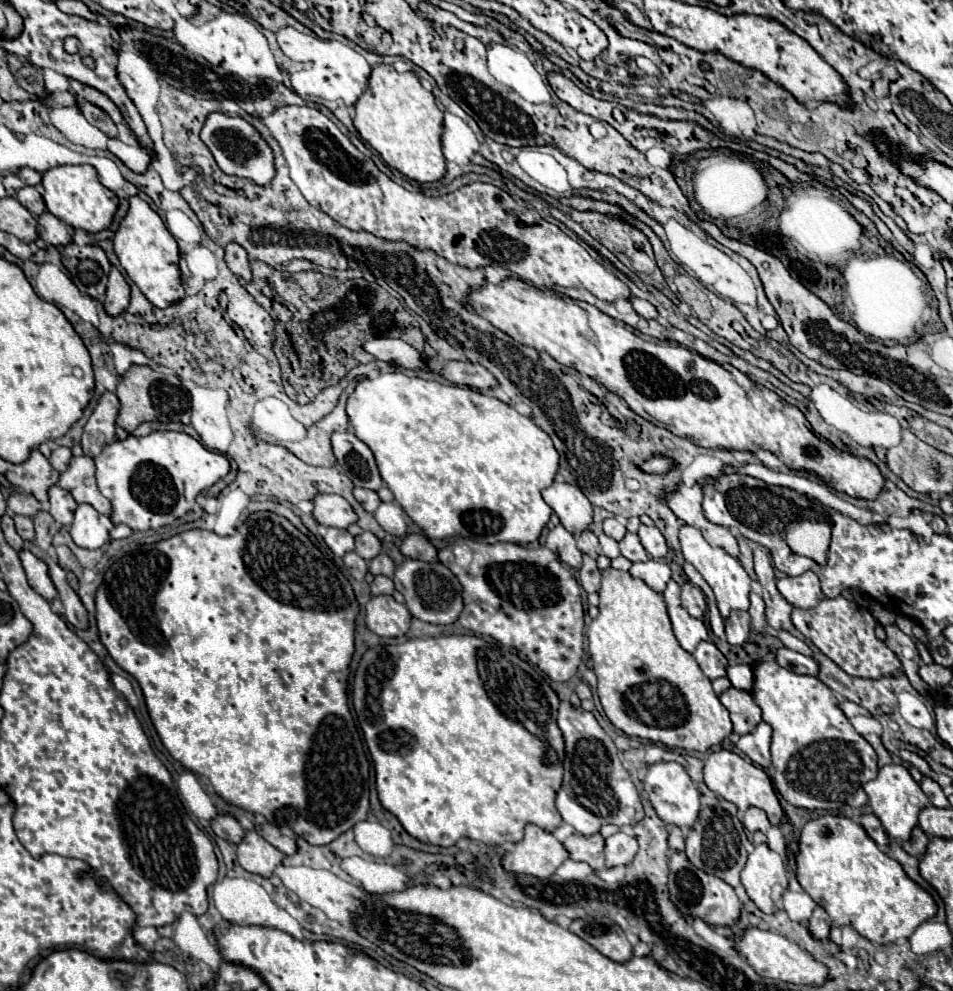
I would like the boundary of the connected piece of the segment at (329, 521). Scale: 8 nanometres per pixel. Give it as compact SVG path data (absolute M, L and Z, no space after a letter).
M318 494L314 500L314 518L322 526L336 526L336 528L348 528L350 524L356 524L358 516L348 500L336 494Z

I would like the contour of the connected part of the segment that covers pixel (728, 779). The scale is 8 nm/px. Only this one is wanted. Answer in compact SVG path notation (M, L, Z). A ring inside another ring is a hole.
M716 750L714 754L710 754L710 758L704 764L704 782L718 796L734 802L740 812L746 812L750 806L756 806L756 808L762 808L768 814L772 826L780 826L782 824L784 810L782 810L782 806L778 802L778 796L776 796L776 790L772 786L772 780L768 778L768 774L760 766L744 760L736 752Z

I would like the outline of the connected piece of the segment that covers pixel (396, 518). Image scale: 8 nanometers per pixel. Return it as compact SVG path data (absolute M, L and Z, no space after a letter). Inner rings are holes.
M382 502L378 506L378 510L374 512L376 520L380 522L380 526L392 534L392 536L404 536L406 534L406 522L402 518L402 508L396 502Z

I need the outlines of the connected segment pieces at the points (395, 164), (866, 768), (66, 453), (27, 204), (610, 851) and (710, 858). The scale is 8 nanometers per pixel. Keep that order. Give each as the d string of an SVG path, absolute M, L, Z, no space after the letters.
M380 64L372 68L368 88L356 100L354 126L360 136L384 158L390 168L418 182L436 182L444 176L444 156L440 148L442 112L432 92L428 92L414 72L396 72Z
M768 654L760 664L754 666L754 688L752 688L752 696L756 700L756 704L762 708L762 718L764 722L768 722L772 726L772 764L776 768L776 774L774 774L774 786L778 790L778 794L792 806L798 806L798 808L808 808L808 810L840 810L842 806L864 806L868 802L868 794L864 792L864 784L868 780L874 780L876 778L876 772L878 772L878 766L876 766L876 752L874 748L852 728L852 724L848 722L848 718L844 716L844 712L838 708L838 698L834 696L834 692L822 684L818 678L814 676L798 676L794 672L788 672L784 668L780 668L774 660L772 660L772 654Z
M58 446L56 450L52 450L50 464L52 464L52 466L58 470L58 472L66 472L66 470L68 470L68 464L70 464L70 458L72 458L72 452L70 452L70 448Z
M24 186L24 188L20 188L20 190L16 192L16 200L18 200L30 214L34 214L34 216L40 216L40 214L46 210L44 200L42 200L40 192L38 192L34 186Z
M618 832L610 838L606 838L606 866L622 866L630 864L638 852L638 844L634 836L628 836L624 832Z
M702 808L700 820L690 828L686 836L686 856L704 872L726 880L730 886L740 884L740 872L746 864L746 832L736 824L734 816L724 808Z

